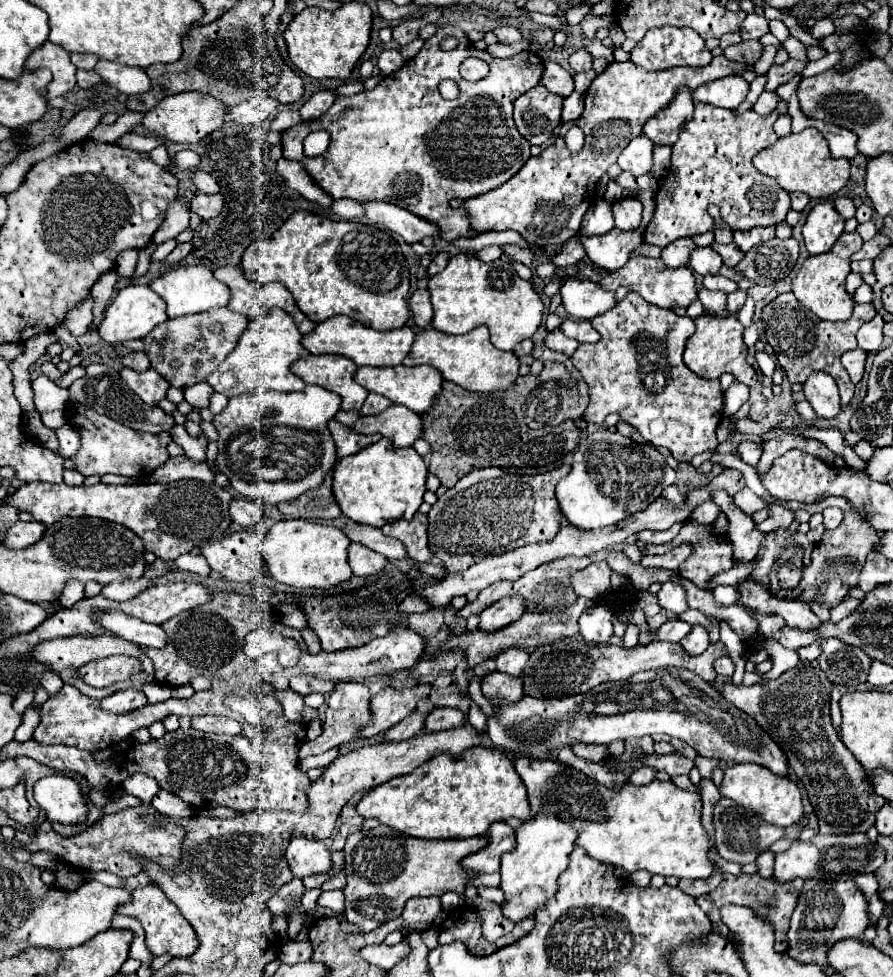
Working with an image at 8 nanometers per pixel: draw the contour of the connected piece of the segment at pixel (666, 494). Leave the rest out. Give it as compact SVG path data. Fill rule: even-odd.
M675 485L666 487L661 496L664 497L669 503L672 503L672 505L676 505L676 507L680 507L680 505L684 503L684 497L680 497L680 492Z

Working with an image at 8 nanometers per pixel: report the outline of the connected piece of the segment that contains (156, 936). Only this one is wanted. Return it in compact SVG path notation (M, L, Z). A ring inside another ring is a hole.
M148 885L148 887L132 891L132 903L120 905L116 909L116 913L130 915L142 923L142 927L146 931L146 947L154 957L164 955L164 953L168 953L172 957L188 957L198 947L196 933L194 933L192 925L182 917L178 907L162 893L162 889L158 885Z

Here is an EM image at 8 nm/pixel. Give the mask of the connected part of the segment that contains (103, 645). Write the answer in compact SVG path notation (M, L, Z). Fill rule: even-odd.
M74 635L74 637L64 637L64 639L52 639L52 641L44 641L40 643L36 649L34 649L34 657L38 661L44 661L48 665L52 665L52 669L56 669L56 673L62 677L64 683L74 683L84 695L90 695L90 697L96 697L96 699L104 699L106 695L112 695L112 693L127 688L138 689L142 691L144 685L152 685L156 683L154 679L154 663L150 661L148 655L142 653L142 647L136 645L136 643L130 643L130 641L124 641L122 637L118 635L98 635L98 637L88 637L88 635ZM118 653L124 653L124 655L136 655L142 665L144 665L144 673L142 675L136 675L132 677L128 682L115 683L110 687L96 688L86 685L82 679L78 679L76 675L76 669L94 661L94 659L100 659L100 657L108 657L108 655L118 655Z

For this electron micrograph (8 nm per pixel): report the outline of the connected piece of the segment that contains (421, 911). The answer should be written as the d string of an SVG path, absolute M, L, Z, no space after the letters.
M414 897L404 907L404 913L402 913L404 925L424 931L434 923L440 911L442 911L440 897Z

